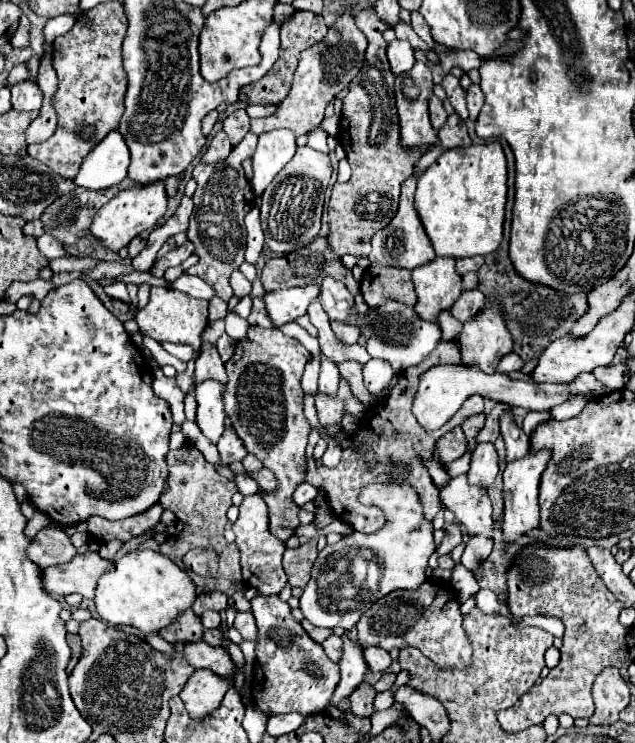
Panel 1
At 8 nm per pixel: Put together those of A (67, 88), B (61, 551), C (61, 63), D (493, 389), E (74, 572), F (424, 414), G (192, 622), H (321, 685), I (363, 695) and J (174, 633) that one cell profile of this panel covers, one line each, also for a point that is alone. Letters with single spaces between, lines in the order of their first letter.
A C
B
D F
E
G J
H
I

